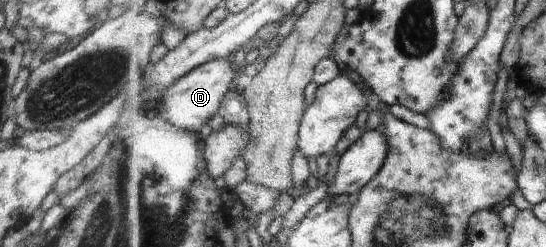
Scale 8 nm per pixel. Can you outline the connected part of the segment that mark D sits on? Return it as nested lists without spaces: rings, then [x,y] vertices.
[[[221,58],[201,66],[199,69],[193,70],[178,82],[172,84],[165,92],[162,99],[153,96],[157,104],[167,110],[169,120],[173,126],[189,130],[199,134],[201,129],[211,122],[211,118],[216,114],[220,114],[223,102],[226,97],[233,91],[231,84],[235,80],[235,68],[230,58]]]

